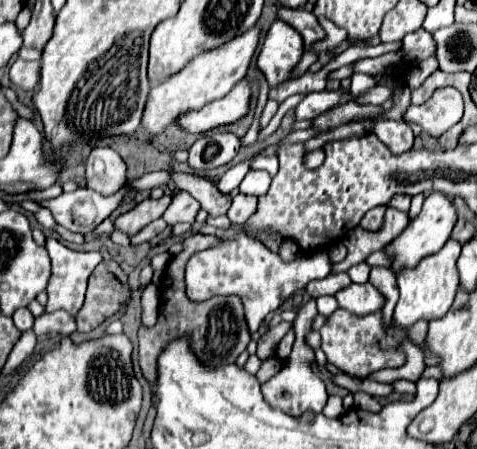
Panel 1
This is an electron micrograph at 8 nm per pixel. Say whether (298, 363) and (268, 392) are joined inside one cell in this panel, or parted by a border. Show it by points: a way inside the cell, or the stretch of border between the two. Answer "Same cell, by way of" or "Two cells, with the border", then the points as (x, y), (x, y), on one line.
Same cell, by way of (283, 378)

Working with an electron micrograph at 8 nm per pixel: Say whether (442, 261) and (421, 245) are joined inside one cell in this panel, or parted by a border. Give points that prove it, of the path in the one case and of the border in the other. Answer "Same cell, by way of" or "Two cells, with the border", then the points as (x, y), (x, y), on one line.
Two cells, with the border (396, 273), (405, 268), (414, 268), (423, 258), (439, 252), (450, 237)

